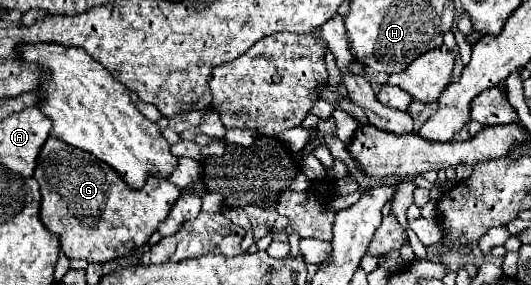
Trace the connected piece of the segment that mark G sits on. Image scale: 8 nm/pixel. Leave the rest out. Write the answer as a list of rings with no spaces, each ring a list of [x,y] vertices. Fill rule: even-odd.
[[[49,137],[41,147],[33,177],[41,187],[43,225],[59,235],[61,249],[69,259],[87,259],[89,263],[113,261],[145,245],[181,195],[177,185],[159,177],[147,177],[141,189],[133,189],[111,165],[55,137]]]

